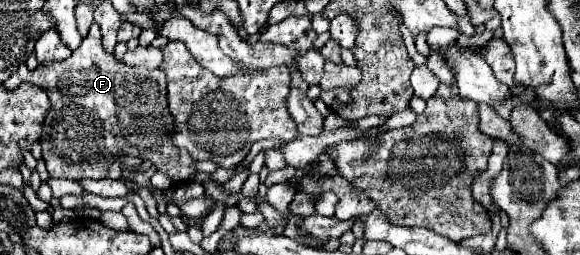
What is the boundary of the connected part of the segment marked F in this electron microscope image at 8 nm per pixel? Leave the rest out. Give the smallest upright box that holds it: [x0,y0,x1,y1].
[35,23,195,183]

